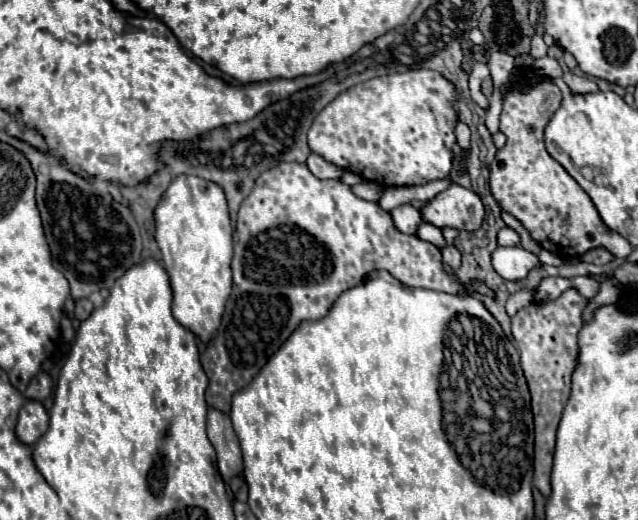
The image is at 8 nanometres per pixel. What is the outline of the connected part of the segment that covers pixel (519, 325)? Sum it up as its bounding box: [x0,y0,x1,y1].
[511,289,587,497]

